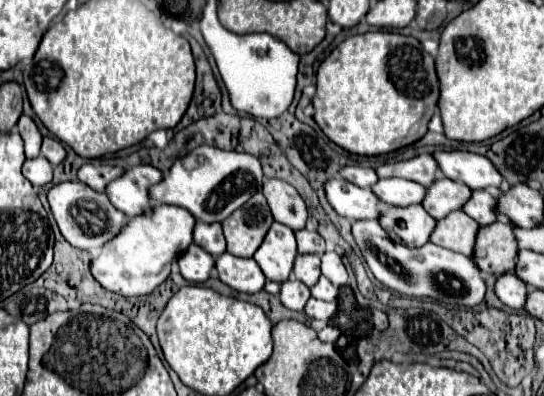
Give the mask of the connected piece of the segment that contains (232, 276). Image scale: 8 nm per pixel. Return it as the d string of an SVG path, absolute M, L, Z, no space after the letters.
M223 253L215 261L219 279L235 291L257 293L265 285L265 275L255 263L255 259L241 259L231 253Z

